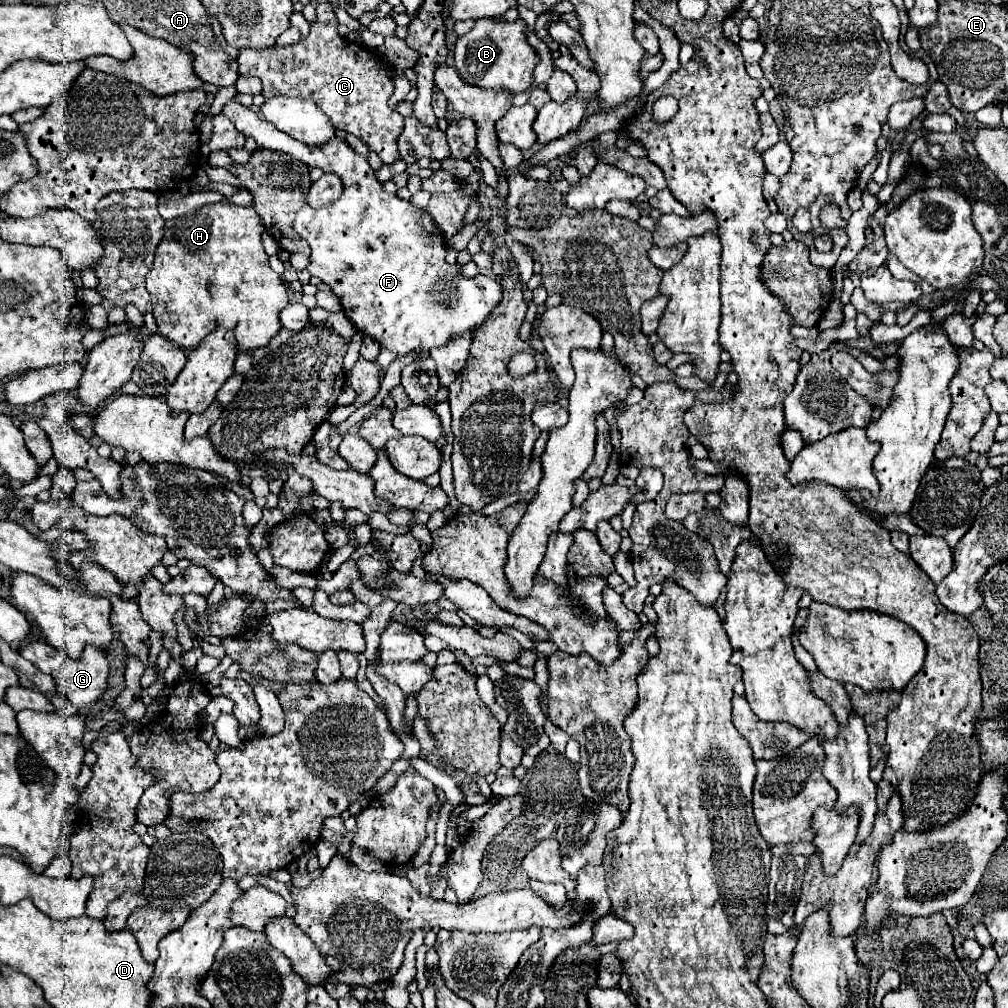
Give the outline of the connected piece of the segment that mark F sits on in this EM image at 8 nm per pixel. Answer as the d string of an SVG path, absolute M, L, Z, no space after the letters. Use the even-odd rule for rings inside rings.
M229 101L223 107L223 113L233 121L237 131L241 131L245 137L253 137L259 147L271 151L285 151L309 167L321 167L325 173L341 177L345 187L343 199L337 199L329 207L321 209L303 205L293 221L293 229L311 247L311 261L307 271L333 289L333 293L341 299L345 315L355 323L355 327L363 335L371 337L383 349L389 349L399 357L415 351L415 359L425 359L429 357L429 351L433 347L443 347L445 343L453 341L455 337L467 331L477 331L477 327L481 327L481 323L485 323L485 319L493 313L493 309L501 301L501 287L497 285L495 277L465 277L461 273L463 265L447 263L445 237L437 229L433 217L427 211L415 207L413 203L387 193L383 189L383 183L377 179L377 173L371 169L367 157L351 149L351 145L345 139L333 137L329 143L323 143L321 147L305 147L305 143L297 143L297 139L277 131L277 127L261 119L255 111L235 101Z

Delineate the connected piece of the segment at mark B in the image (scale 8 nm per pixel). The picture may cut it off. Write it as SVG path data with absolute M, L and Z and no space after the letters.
M483 17L475 21L475 27L457 39L453 61L463 81L481 87L525 91L533 83L533 69L539 63L539 53L527 43L525 21L507 21L503 17Z

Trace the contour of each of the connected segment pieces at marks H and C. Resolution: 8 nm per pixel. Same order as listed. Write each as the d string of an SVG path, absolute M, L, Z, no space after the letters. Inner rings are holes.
M219 201L219 203L213 203L213 205L203 205L199 207L195 213L189 213L189 215L183 215L183 217L177 217L177 219L171 219L171 221L165 221L165 227L163 227L163 239L155 251L155 261L153 261L153 267L151 271L147 273L147 291L151 293L151 301L153 301L153 315L155 315L155 321L159 325L159 333L163 337L167 337L169 341L173 341L175 345L179 345L181 349L185 351L193 351L197 349L197 345L205 339L205 335L213 333L217 329L217 317L223 315L225 319L233 319L235 325L233 325L233 335L235 335L235 343L237 343L237 351L241 353L249 353L253 355L253 351L261 349L261 347L267 347L271 343L271 339L281 331L281 323L279 323L279 313L281 309L289 303L289 295L287 295L287 289L281 281L281 277L269 267L269 255L263 251L263 245L261 245L261 233L265 231L263 223L261 223L261 217L257 215L257 211L253 207L237 207L237 205L229 205L227 201Z
M317 5L317 23L311 25L307 39L289 47L241 49L237 63L239 75L261 79L265 99L273 95L311 97L337 129L363 139L369 149L383 159L383 163L399 159L397 137L403 133L403 117L389 107L389 97L395 89L391 69L379 53L363 47L361 43L347 41L337 33L333 5Z

